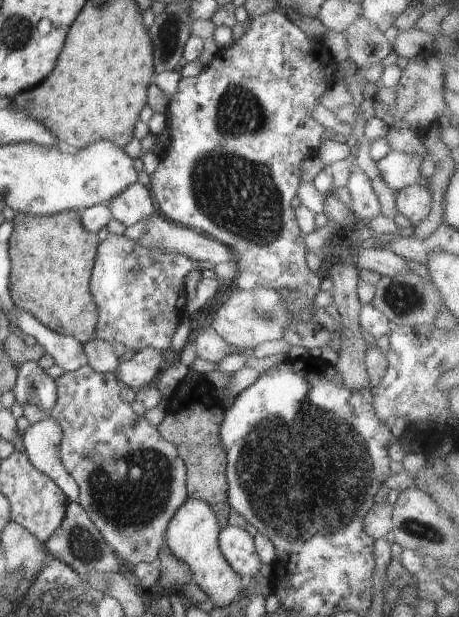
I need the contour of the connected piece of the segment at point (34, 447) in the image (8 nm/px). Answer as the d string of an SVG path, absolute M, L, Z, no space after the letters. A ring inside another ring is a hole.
M49 414L47 419L31 425L22 435L23 449L31 465L44 473L63 491L69 502L79 499L79 486L60 459L63 430Z

